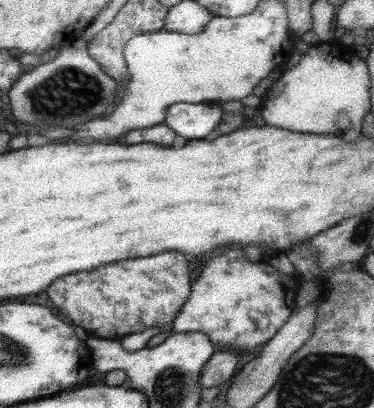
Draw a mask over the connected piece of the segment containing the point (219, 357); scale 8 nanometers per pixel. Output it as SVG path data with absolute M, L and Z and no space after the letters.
M217 348L211 359L203 365L200 373L200 389L216 387L234 376L234 367L238 361L238 352Z

